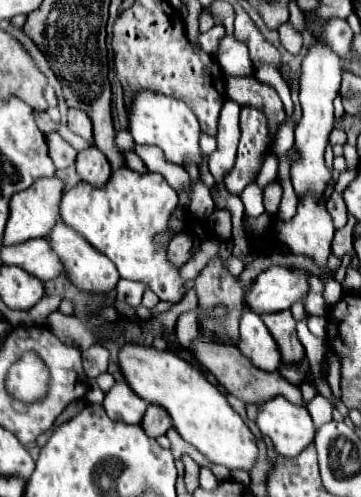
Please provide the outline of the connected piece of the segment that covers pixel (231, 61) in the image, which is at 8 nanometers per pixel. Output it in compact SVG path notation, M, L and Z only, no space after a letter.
M234 37L230 39L222 39L216 51L216 59L222 65L226 75L252 75L254 65L250 63L248 51L244 43L238 43Z

